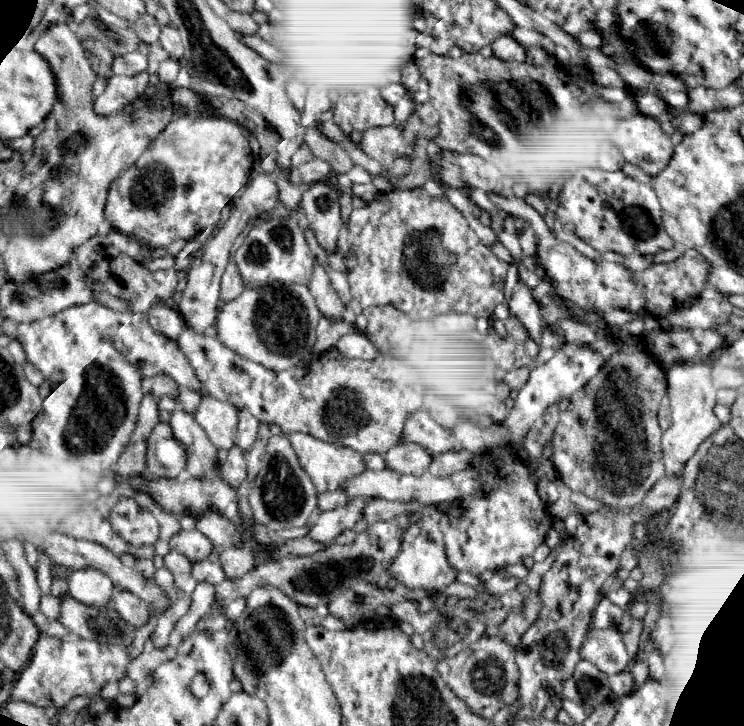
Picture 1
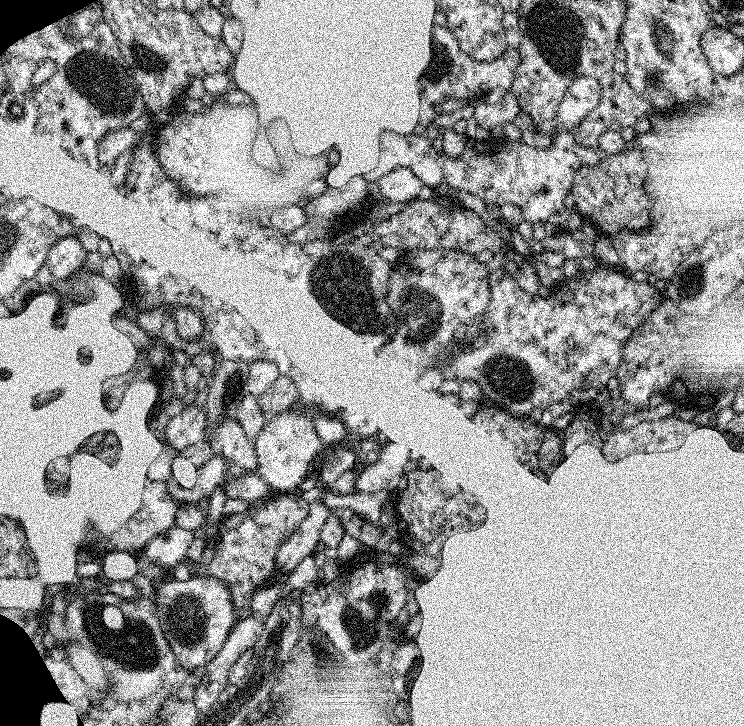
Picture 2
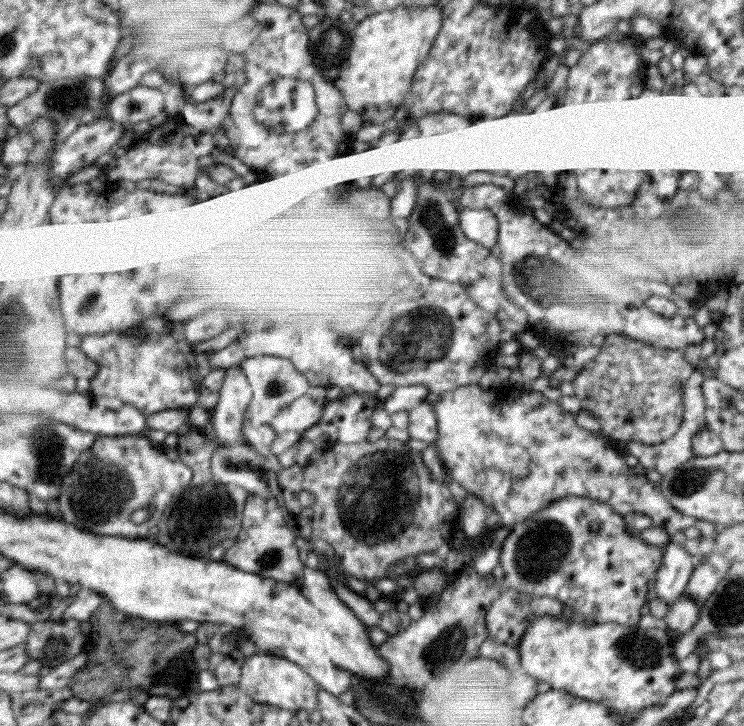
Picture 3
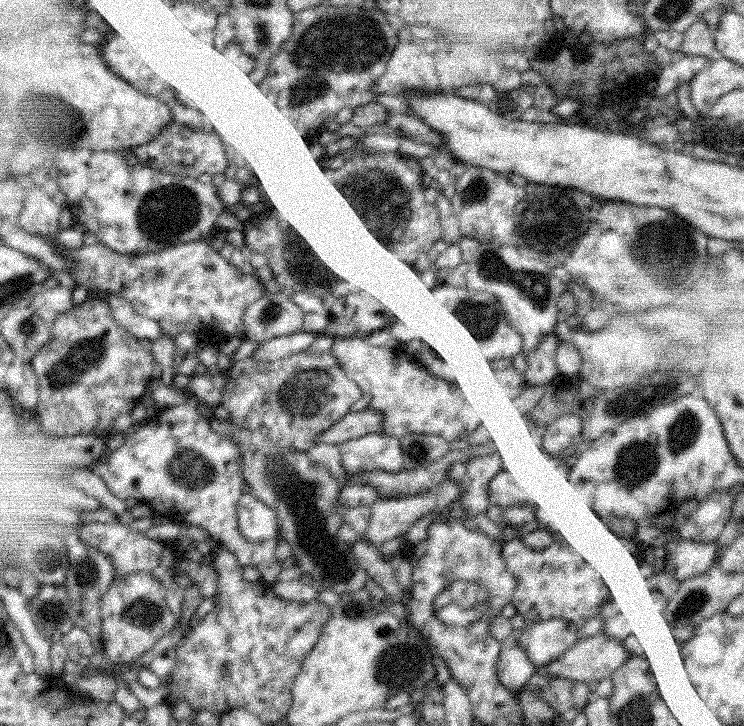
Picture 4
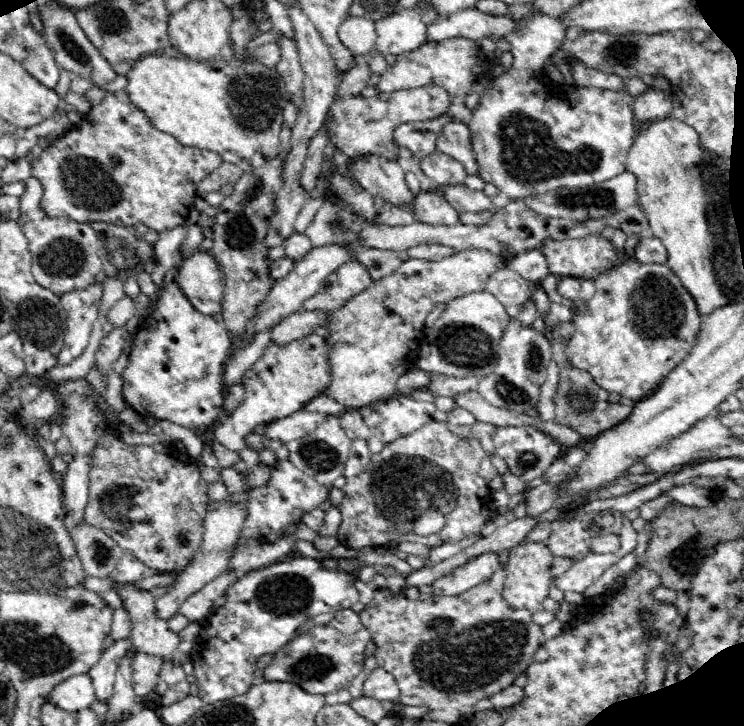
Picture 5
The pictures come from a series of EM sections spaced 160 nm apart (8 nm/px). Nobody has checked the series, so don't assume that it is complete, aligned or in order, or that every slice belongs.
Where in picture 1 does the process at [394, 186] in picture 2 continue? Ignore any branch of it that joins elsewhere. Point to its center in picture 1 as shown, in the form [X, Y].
[422, 563]

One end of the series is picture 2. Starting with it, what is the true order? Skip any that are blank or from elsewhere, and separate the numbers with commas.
2, 3, 4, 5, 1

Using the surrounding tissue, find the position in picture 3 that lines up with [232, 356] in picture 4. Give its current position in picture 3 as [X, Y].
[490, 379]

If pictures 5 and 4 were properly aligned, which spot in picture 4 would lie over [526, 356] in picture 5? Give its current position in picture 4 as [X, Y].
[525, 285]

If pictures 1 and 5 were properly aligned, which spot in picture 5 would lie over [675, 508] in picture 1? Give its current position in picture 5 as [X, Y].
[60, 507]

